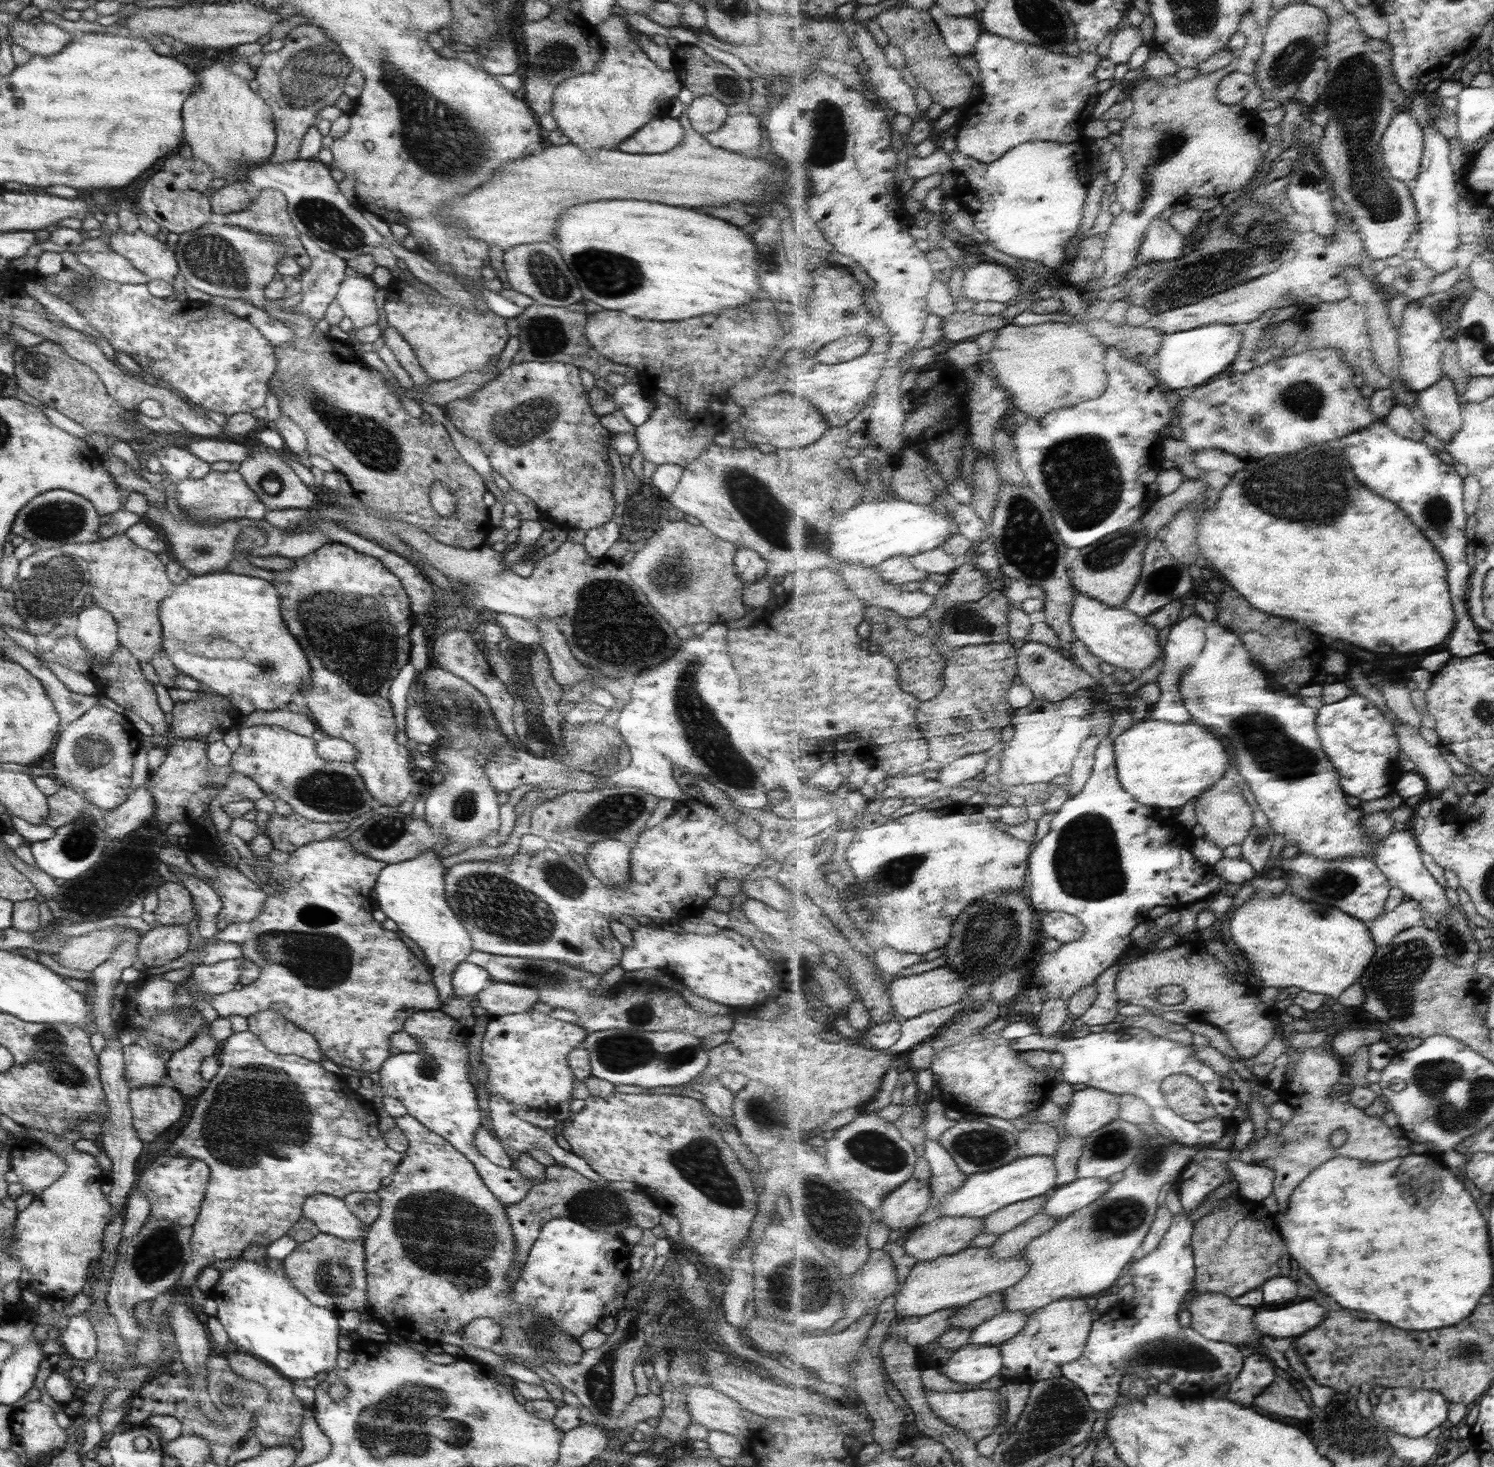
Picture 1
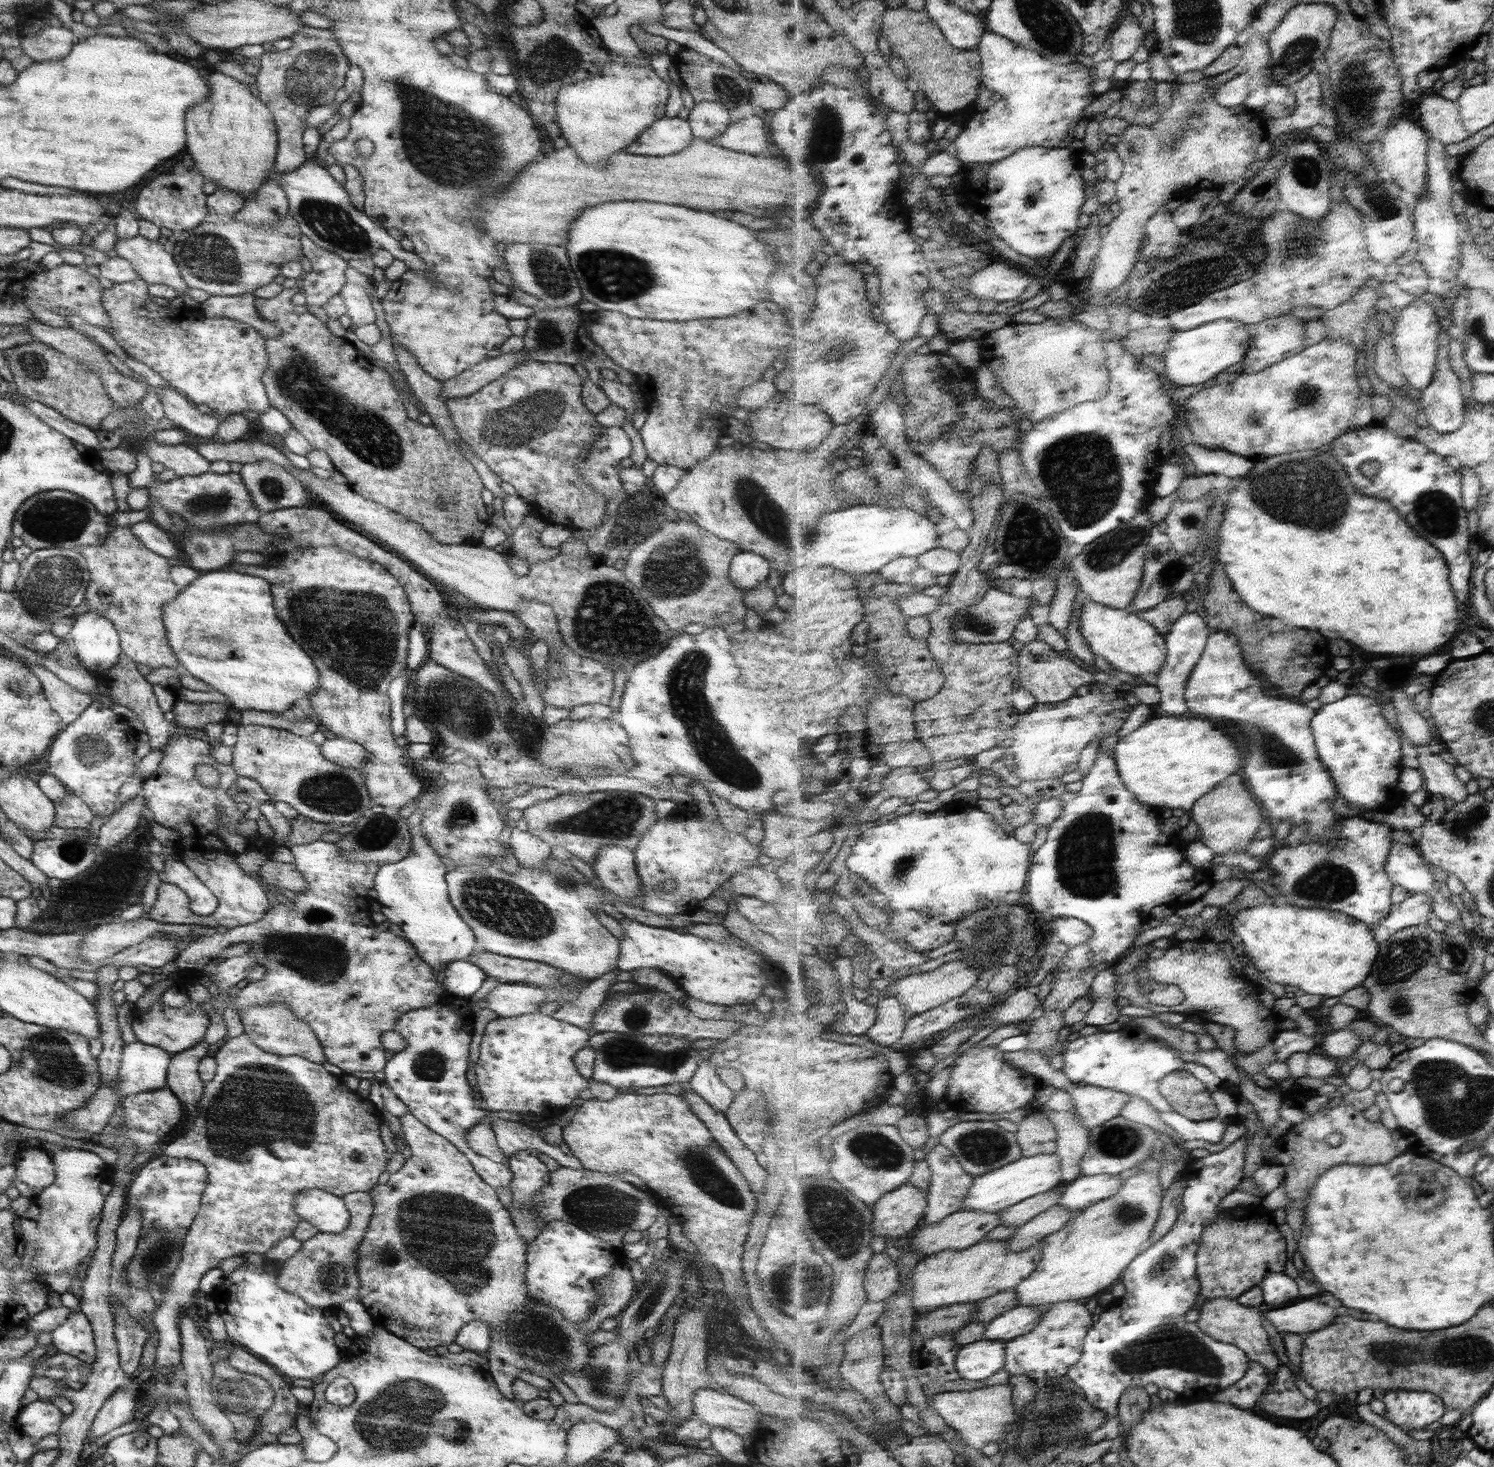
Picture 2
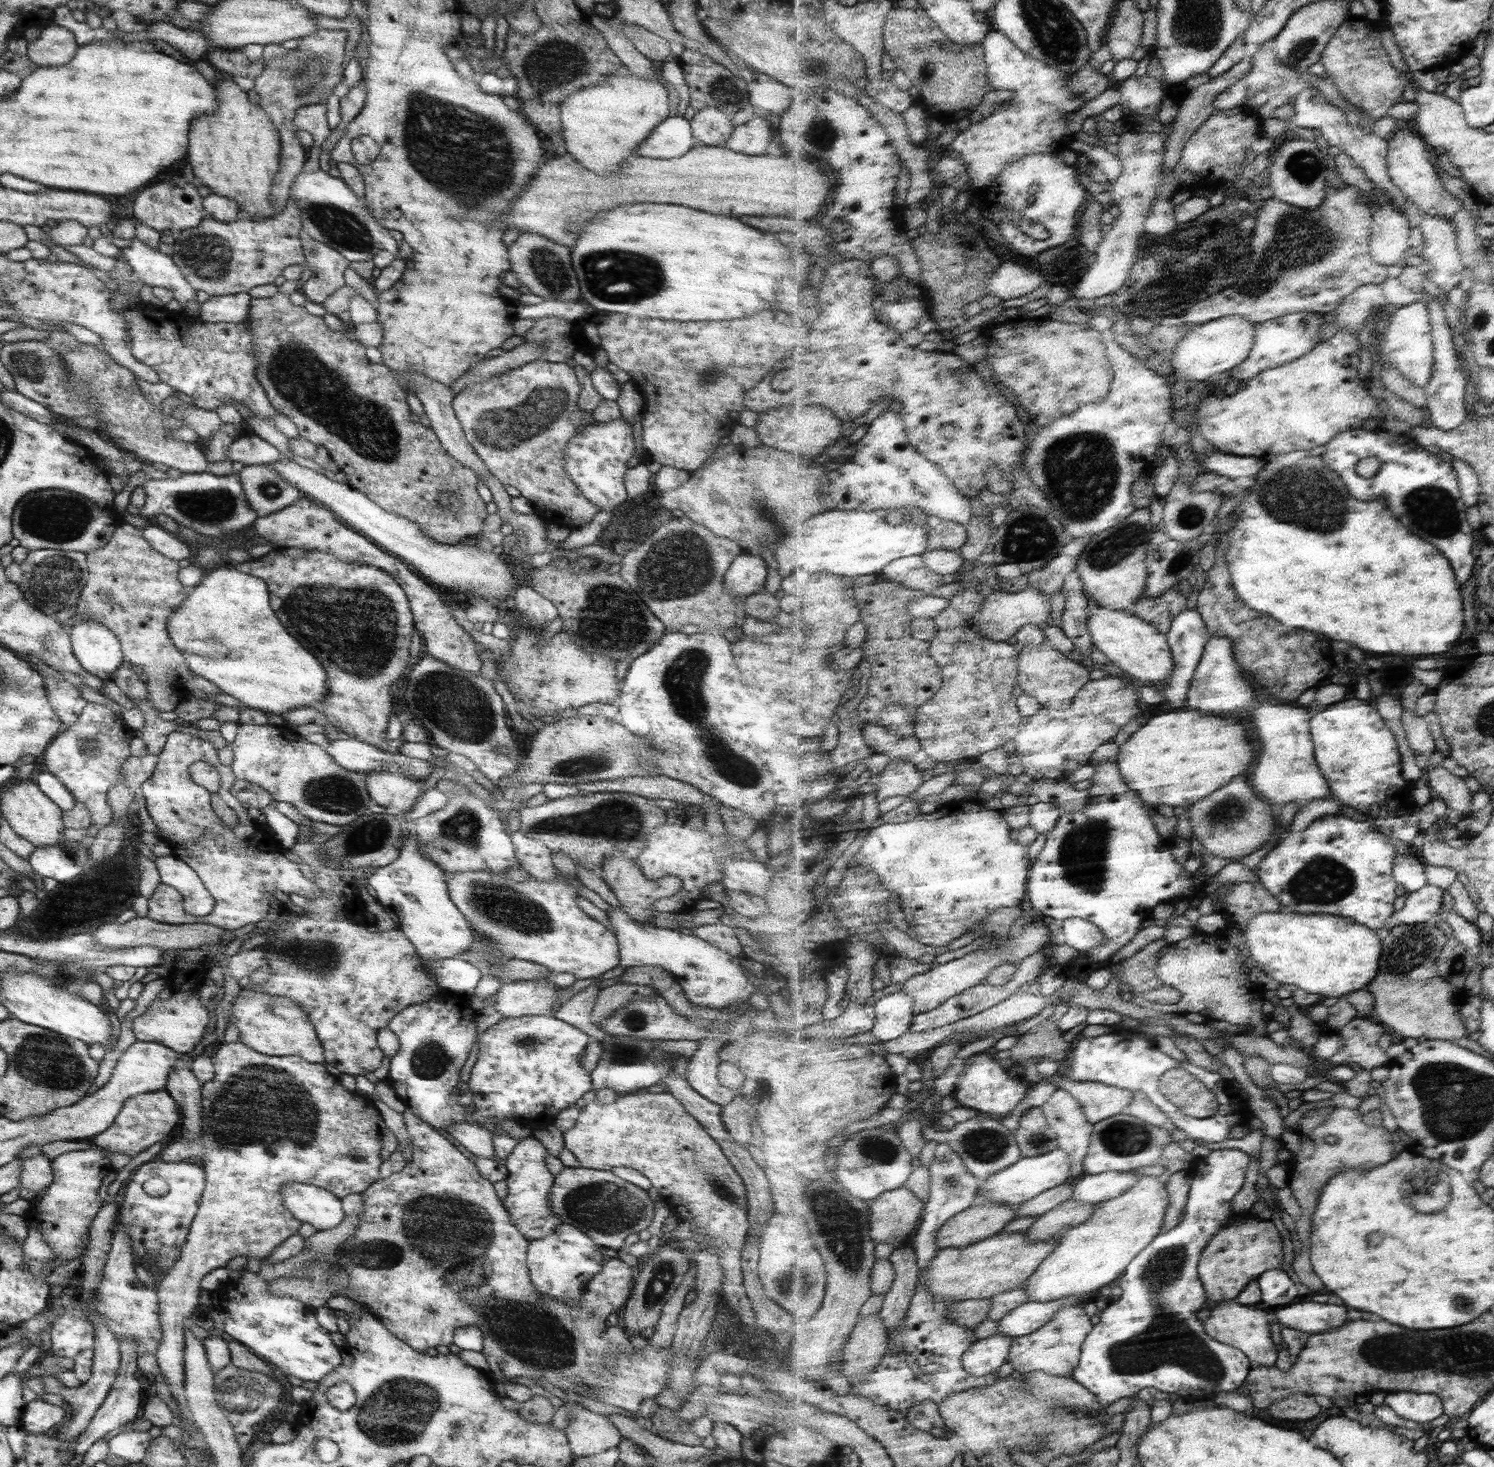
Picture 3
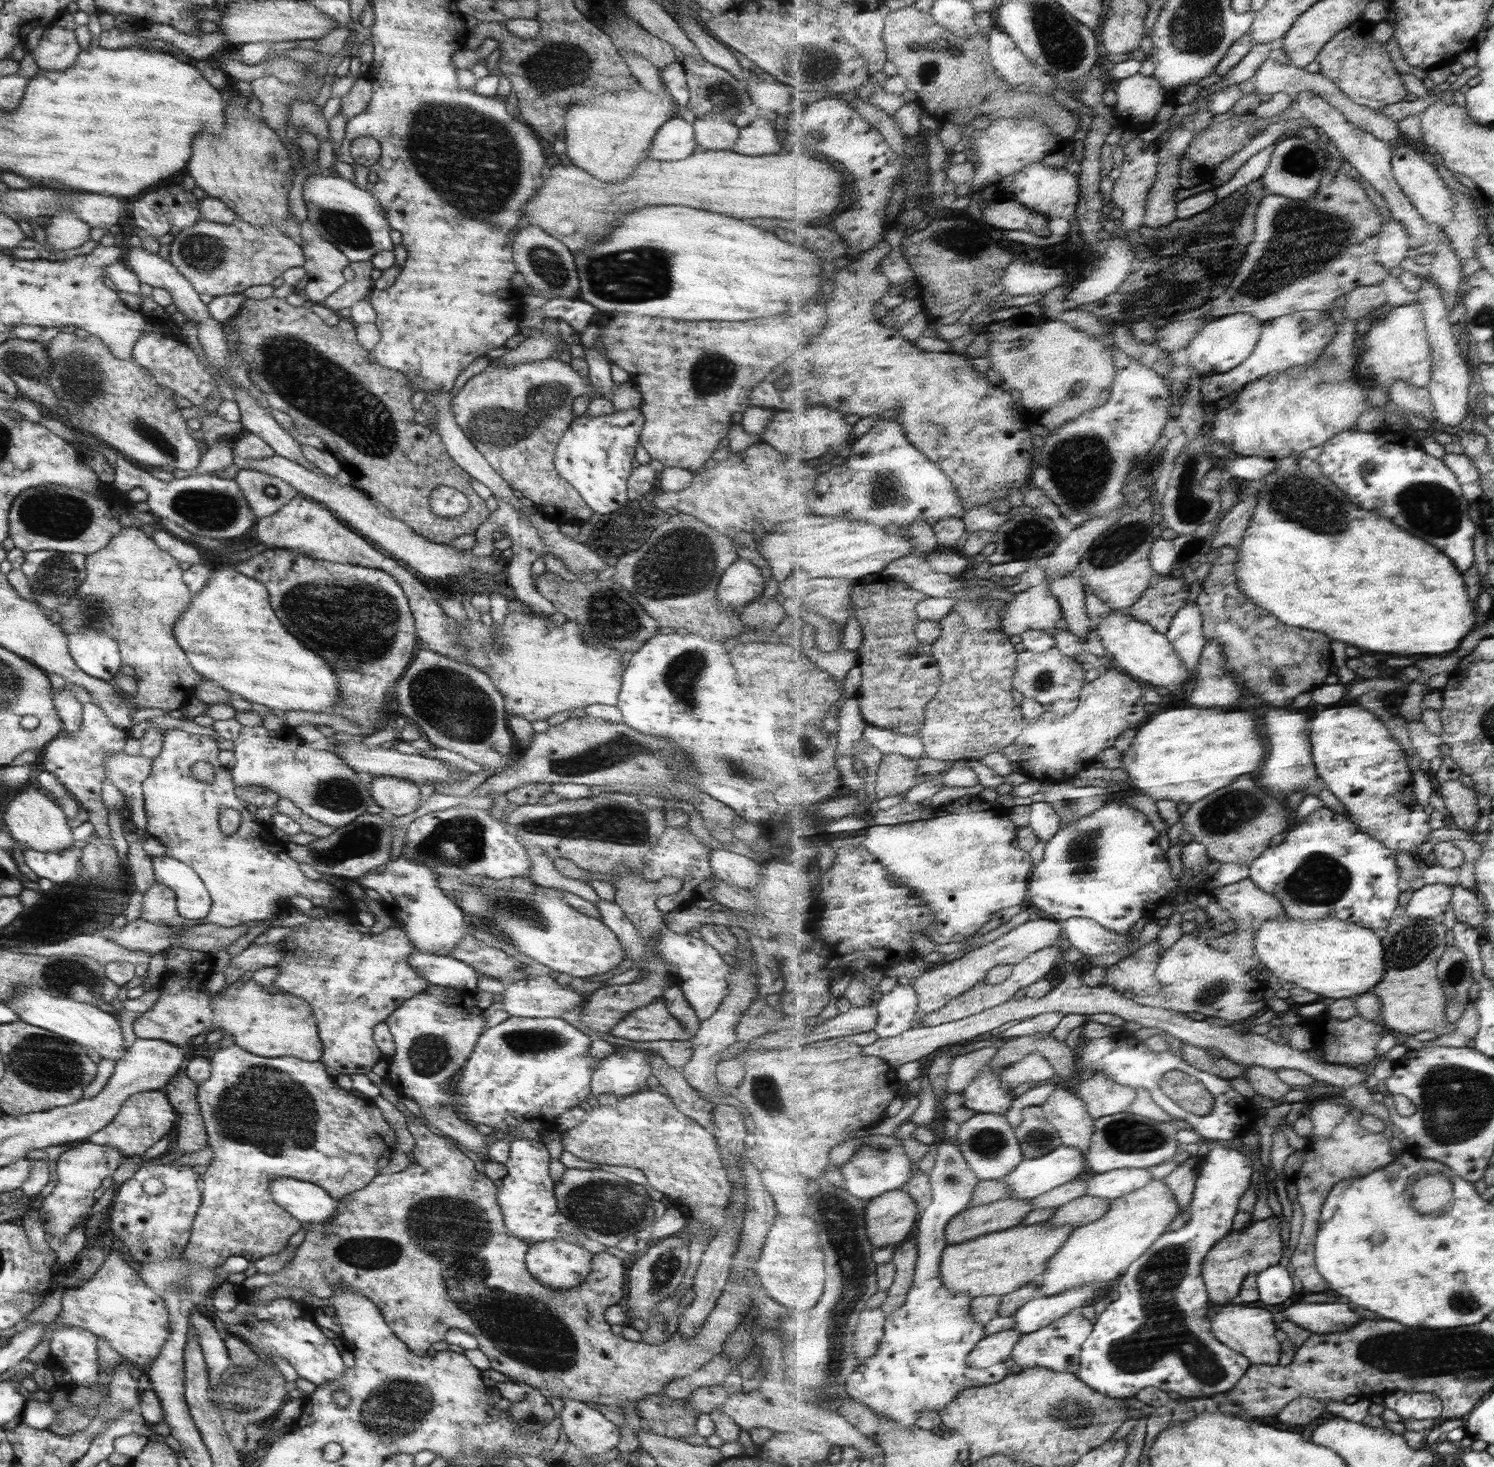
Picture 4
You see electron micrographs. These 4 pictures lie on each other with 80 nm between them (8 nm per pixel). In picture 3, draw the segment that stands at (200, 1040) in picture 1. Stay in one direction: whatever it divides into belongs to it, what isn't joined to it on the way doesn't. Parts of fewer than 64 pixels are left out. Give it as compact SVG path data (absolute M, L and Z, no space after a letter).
M181 1054L169 1071L164 1090L173 1098L180 1113L181 1141L197 1140L201 1134L201 1084L191 1073L193 1058Z

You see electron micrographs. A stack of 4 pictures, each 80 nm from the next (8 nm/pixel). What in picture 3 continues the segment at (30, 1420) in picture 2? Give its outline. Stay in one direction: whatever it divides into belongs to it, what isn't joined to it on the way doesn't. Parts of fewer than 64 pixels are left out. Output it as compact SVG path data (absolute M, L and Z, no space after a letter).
M40 1398L24 1403L19 1428L33 1434L49 1433L49 1428L63 1418L63 1408L51 1405Z

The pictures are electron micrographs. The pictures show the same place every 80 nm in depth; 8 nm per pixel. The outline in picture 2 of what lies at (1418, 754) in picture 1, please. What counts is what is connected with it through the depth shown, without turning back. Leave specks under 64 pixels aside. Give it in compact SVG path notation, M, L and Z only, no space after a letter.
M1415 746L1419 753L1418 768L1427 780L1424 788L1432 794L1441 794L1453 802L1465 802L1469 798L1467 784L1455 775L1455 766L1445 762L1441 756L1431 753L1427 746Z

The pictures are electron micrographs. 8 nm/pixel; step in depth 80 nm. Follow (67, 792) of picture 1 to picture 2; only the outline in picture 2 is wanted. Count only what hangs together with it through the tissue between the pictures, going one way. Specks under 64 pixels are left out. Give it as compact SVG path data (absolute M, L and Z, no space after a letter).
M68 793L64 800L54 803L54 813L54 826L66 830L85 828L93 817L89 807L71 793Z

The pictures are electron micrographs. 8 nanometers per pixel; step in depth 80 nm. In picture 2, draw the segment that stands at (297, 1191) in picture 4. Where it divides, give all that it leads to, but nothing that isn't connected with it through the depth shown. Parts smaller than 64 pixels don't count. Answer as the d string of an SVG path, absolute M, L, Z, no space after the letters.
M313 1188L297 1192L292 1207L300 1220L315 1226L319 1234L340 1234L349 1218L341 1197Z

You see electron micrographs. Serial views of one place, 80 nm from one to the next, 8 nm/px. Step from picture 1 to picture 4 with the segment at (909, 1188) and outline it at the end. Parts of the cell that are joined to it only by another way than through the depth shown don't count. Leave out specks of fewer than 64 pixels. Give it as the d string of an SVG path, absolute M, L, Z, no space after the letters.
M890 1191L868 1201L866 1233L876 1248L892 1245L898 1247L909 1238L919 1218L917 1201L909 1193Z

